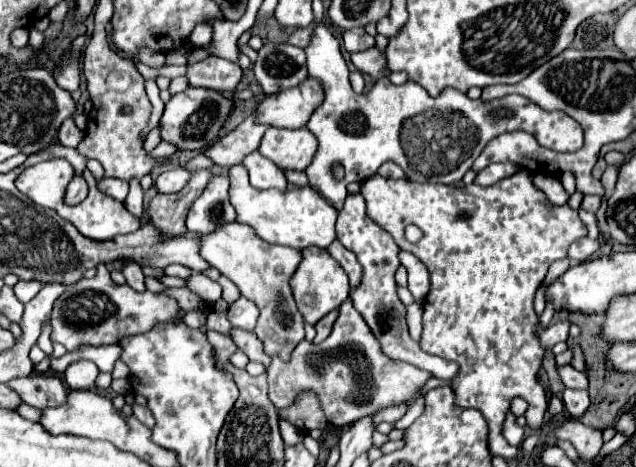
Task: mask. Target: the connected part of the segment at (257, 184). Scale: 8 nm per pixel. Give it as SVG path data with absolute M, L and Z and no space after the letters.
M257 151L247 155L243 165L247 167L251 185L255 189L279 189L279 191L287 189L287 179L285 179L283 171L275 163L267 161L263 155L259 155Z

